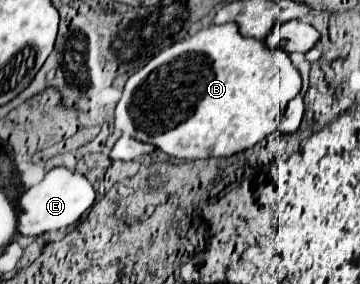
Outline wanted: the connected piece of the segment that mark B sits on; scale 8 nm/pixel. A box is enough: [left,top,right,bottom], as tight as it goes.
[115,23,301,161]

